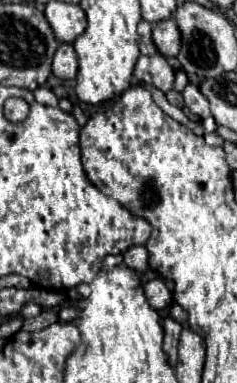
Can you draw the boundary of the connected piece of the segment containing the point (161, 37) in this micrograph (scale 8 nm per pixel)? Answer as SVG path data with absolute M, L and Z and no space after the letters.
M173 18L161 20L153 26L153 42L165 56L177 56L181 50L181 32Z

